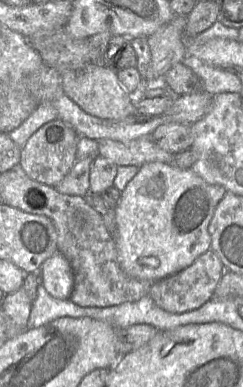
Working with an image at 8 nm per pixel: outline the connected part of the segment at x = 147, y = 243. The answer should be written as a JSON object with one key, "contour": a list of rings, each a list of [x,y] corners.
{"contour":[[[164,162],[140,166],[122,191],[115,208],[117,229],[114,241],[121,268],[133,278],[153,283],[191,265],[198,256],[210,250],[211,239],[207,228],[225,193],[225,188],[205,182],[191,169],[180,169]]]}

